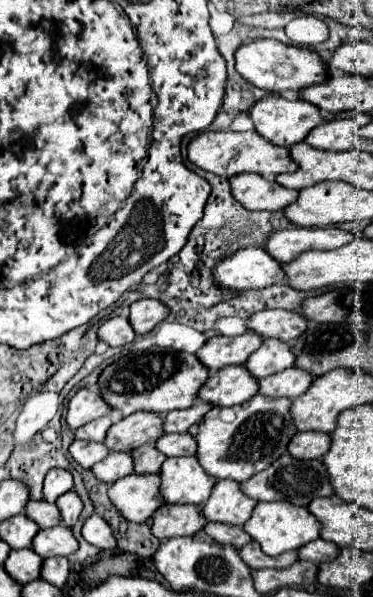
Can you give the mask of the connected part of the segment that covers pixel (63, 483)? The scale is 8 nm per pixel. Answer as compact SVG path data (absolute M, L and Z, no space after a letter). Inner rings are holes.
M52 468L44 480L44 498L48 502L54 502L60 494L68 492L72 488L72 484L74 484L74 480L72 480L72 474L68 470Z

